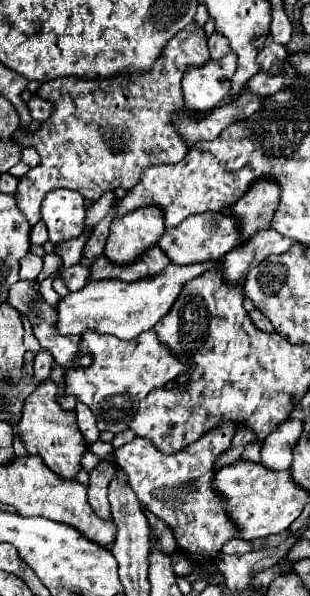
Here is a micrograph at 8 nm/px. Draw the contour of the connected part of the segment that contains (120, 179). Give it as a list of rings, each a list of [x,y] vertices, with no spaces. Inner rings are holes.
[[[190,23],[190,25],[184,27],[180,33],[176,33],[174,39],[168,41],[168,45],[164,47],[164,51],[160,53],[160,59],[156,59],[156,63],[154,63],[148,71],[144,71],[144,73],[134,73],[134,75],[116,75],[116,77],[112,77],[112,79],[96,79],[96,81],[94,81],[94,79],[56,79],[56,81],[44,83],[44,85],[40,87],[38,95],[40,95],[42,99],[52,99],[52,101],[54,101],[54,113],[51,115],[51,120],[46,120],[46,122],[44,122],[44,128],[39,128],[34,131],[34,133],[18,133],[18,135],[16,135],[16,141],[18,141],[22,147],[36,147],[36,151],[40,153],[40,159],[42,159],[38,167],[30,169],[30,171],[22,177],[22,181],[18,183],[18,189],[16,189],[16,203],[18,203],[18,209],[24,213],[24,217],[28,219],[30,225],[34,225],[34,223],[40,221],[40,203],[42,203],[44,195],[46,195],[48,191],[52,191],[52,189],[68,187],[68,189],[78,191],[78,193],[84,195],[86,199],[96,201],[96,199],[100,199],[106,191],[114,191],[116,187],[132,189],[134,185],[138,185],[138,183],[140,183],[140,175],[142,175],[142,171],[144,171],[146,167],[152,167],[152,165],[164,165],[164,163],[178,163],[178,161],[184,159],[184,155],[188,153],[190,147],[186,145],[186,141],[182,139],[182,135],[174,129],[174,125],[172,125],[172,117],[178,115],[178,113],[188,113],[188,115],[192,115],[192,117],[196,117],[196,119],[208,115],[208,113],[198,113],[198,111],[190,111],[190,109],[186,109],[186,105],[184,105],[184,93],[182,93],[182,85],[180,85],[180,81],[182,81],[182,73],[186,71],[188,65],[200,65],[200,63],[206,63],[206,61],[210,59],[210,53],[208,53],[208,45],[206,45],[206,41],[208,41],[208,37],[206,37],[204,29],[198,27],[196,23]]]

